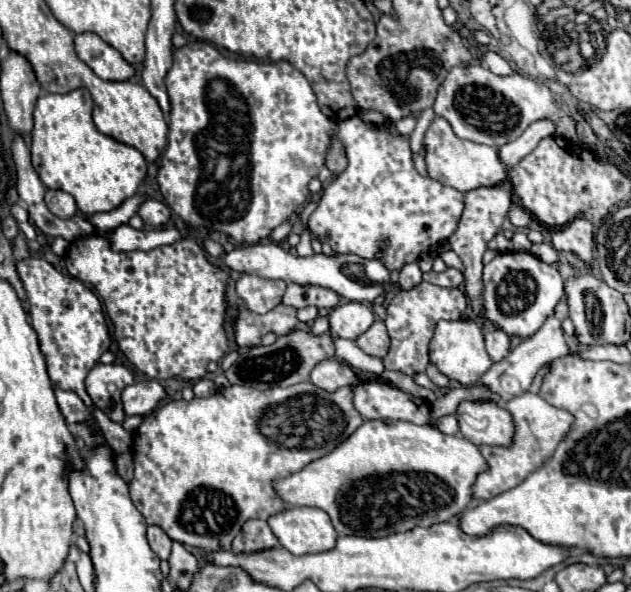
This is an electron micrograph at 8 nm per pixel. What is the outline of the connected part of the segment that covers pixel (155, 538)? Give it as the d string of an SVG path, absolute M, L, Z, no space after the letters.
M153 525L153 527L147 529L147 537L149 537L149 545L157 553L157 557L167 559L169 553L171 553L171 539L167 537L167 533Z

